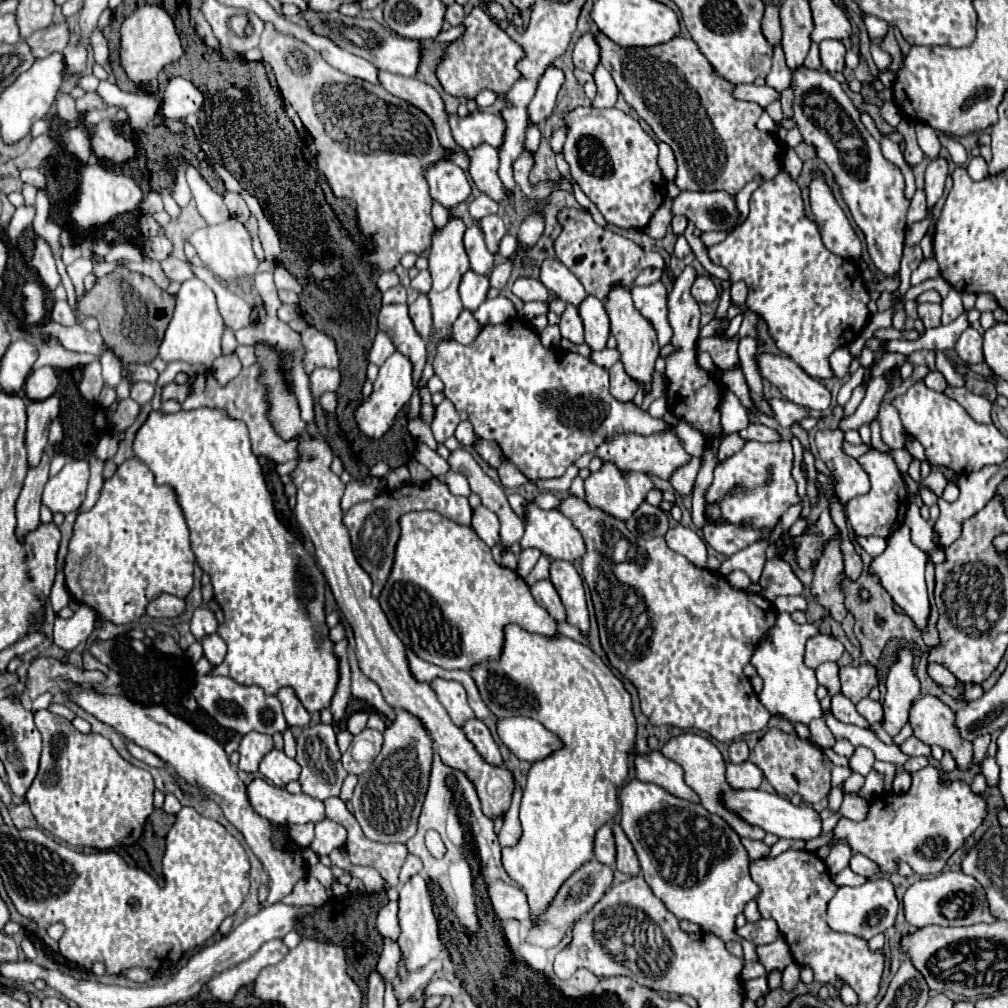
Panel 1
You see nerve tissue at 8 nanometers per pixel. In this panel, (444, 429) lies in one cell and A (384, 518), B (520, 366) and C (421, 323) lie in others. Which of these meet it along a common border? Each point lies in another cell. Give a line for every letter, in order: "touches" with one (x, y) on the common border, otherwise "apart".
A: apart
B: touches (452, 404)
C: apart

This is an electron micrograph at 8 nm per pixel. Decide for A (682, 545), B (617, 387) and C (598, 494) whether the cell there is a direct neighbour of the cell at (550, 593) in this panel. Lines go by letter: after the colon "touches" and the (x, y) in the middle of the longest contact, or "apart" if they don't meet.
A: apart
B: apart
C: apart

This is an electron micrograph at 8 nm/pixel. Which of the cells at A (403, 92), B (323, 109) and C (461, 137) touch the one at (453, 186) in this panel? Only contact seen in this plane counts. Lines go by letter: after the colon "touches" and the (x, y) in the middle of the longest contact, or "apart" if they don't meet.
A: touches (456, 165)
B: touches (426, 178)
C: apart

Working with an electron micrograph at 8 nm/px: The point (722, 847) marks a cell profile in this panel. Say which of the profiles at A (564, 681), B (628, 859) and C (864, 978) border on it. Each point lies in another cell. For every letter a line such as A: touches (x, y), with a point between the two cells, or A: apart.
A: touches (619, 792)
B: touches (633, 848)
C: touches (754, 880)

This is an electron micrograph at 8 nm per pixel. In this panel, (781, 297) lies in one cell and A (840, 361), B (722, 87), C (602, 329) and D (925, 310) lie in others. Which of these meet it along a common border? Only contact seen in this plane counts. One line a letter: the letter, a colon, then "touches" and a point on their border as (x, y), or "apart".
A: touches (830, 355)
B: touches (776, 174)
C: apart
D: apart

